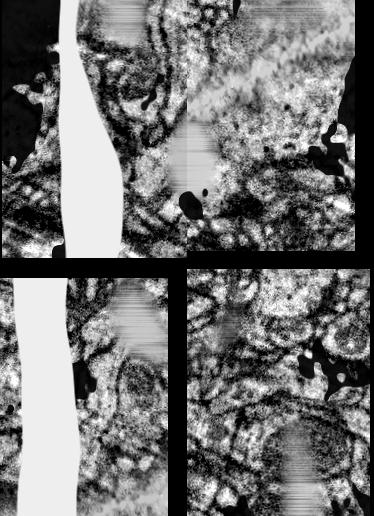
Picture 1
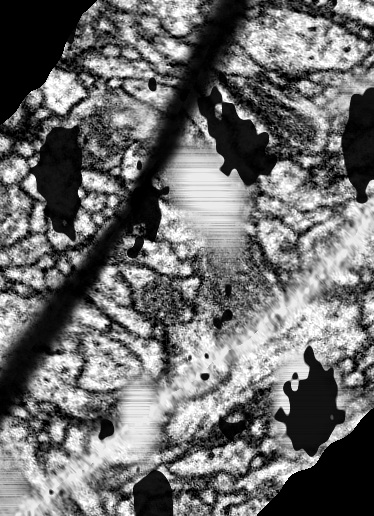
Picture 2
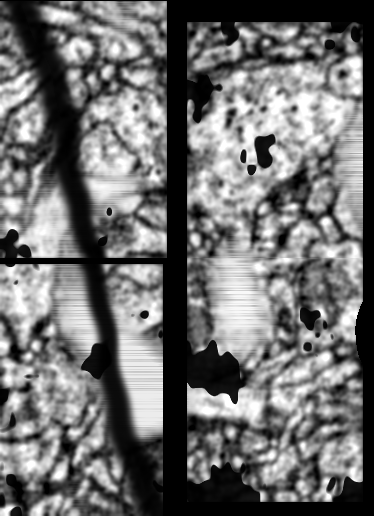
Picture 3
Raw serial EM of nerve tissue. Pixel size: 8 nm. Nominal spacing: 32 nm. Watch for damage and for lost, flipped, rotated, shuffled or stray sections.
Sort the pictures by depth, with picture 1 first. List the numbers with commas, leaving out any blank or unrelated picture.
1, 2, 3

